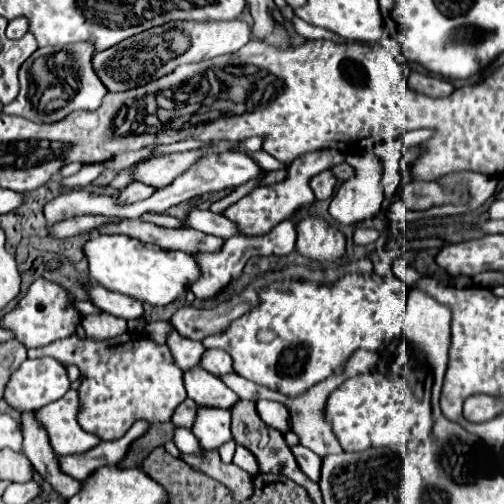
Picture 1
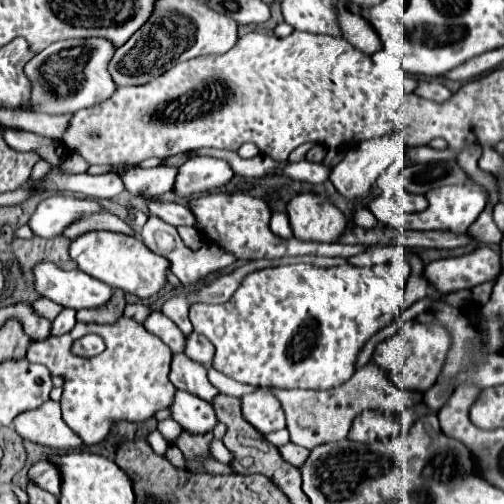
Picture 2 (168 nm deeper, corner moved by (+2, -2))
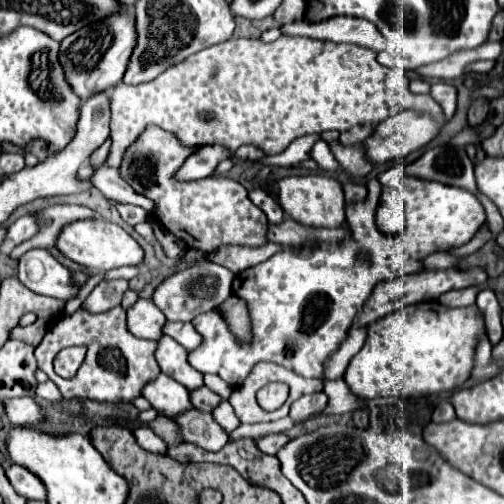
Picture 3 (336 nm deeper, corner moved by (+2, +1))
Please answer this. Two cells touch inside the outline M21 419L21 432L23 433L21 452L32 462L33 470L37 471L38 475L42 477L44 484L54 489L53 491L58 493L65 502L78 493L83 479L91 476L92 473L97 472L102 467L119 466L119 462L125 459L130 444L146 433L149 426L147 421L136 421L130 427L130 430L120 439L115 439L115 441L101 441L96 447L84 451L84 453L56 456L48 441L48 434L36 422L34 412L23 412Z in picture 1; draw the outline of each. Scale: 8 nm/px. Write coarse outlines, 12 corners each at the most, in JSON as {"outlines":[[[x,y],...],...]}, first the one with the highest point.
{"outlines":[[[23,412],[21,452],[66,502],[81,481],[61,471],[34,412]],[[136,421],[120,439],[84,453],[57,456],[68,477],[81,482],[102,467],[119,466],[130,444],[146,433]]]}

